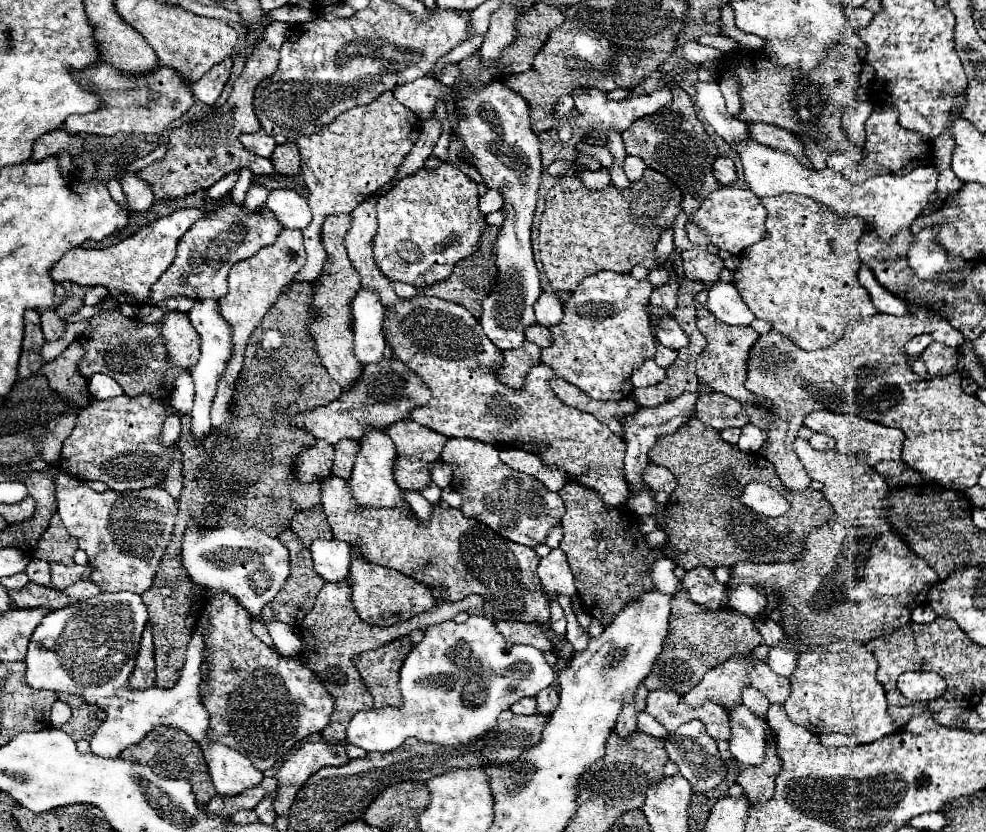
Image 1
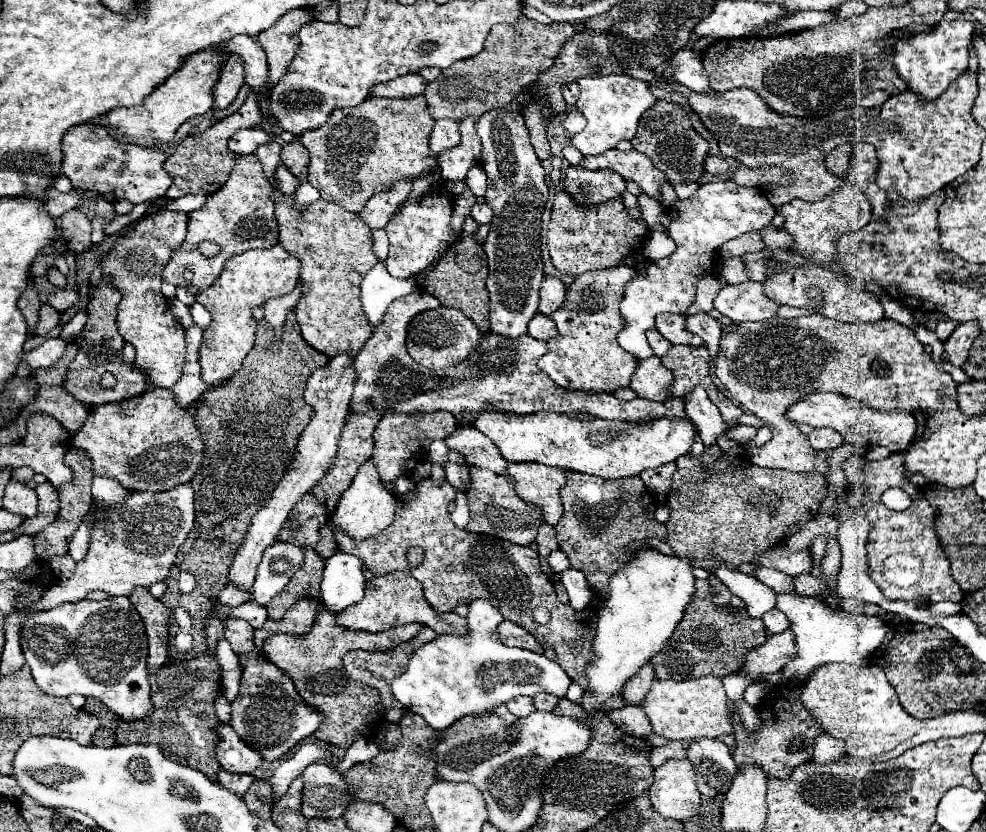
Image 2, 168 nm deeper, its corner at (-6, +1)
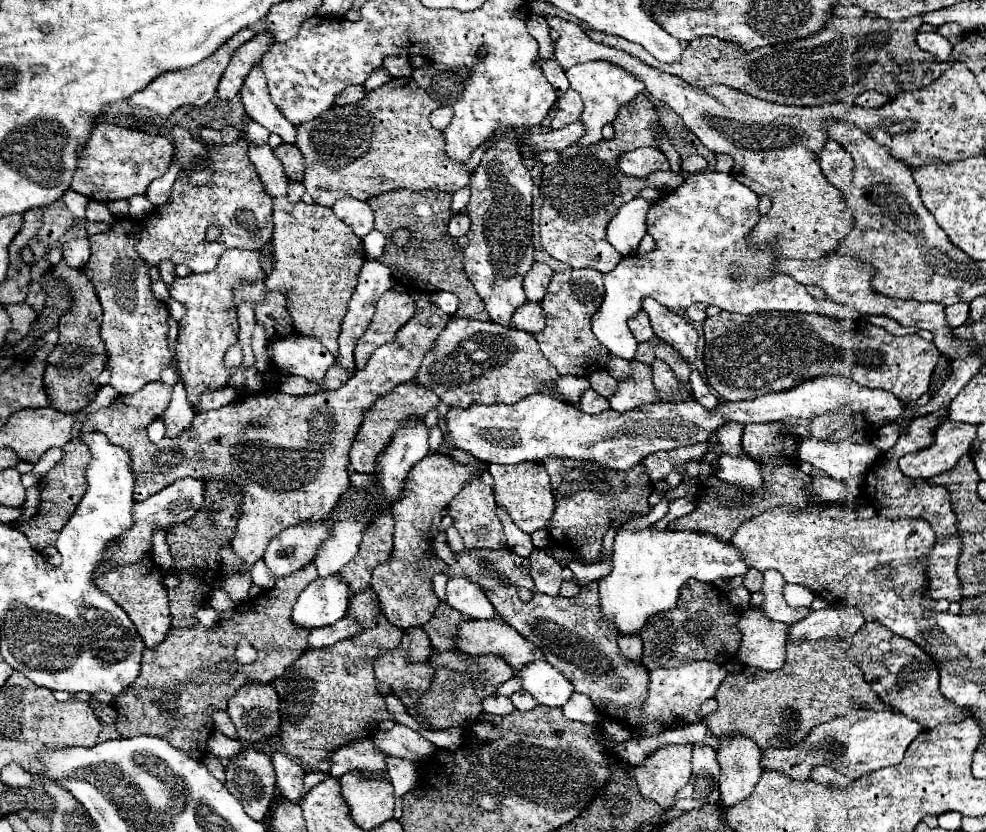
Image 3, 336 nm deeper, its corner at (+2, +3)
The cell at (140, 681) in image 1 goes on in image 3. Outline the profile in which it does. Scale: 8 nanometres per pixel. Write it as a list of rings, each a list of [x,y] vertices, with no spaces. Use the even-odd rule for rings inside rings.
[[[152,559],[136,561],[132,565],[120,567],[120,569],[104,571],[100,575],[100,579],[96,579],[100,589],[104,589],[128,613],[128,617],[136,625],[136,629],[138,629],[138,633],[144,639],[148,649],[156,647],[160,641],[164,641],[164,637],[170,629],[168,591],[166,591],[166,585],[162,581],[164,581],[164,573]]]

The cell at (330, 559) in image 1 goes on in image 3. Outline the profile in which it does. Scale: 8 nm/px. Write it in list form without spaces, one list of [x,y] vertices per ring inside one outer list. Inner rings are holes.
[[[330,575],[316,579],[300,593],[292,609],[292,623],[304,629],[320,629],[334,625],[346,615],[348,599],[348,585],[344,585],[340,577]]]

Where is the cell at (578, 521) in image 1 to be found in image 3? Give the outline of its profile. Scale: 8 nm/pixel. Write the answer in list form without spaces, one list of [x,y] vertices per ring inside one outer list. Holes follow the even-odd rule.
[[[546,457],[542,463],[550,475],[556,499],[556,511],[548,525],[548,533],[558,547],[576,549],[588,563],[600,555],[602,537],[614,519],[624,513],[646,515],[650,511],[648,495],[654,485],[642,463],[628,471],[616,471],[594,461],[572,461],[564,457]]]

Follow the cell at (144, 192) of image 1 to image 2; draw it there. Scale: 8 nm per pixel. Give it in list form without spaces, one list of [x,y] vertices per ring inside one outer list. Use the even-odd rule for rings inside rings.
[[[82,123],[72,127],[62,137],[62,173],[72,181],[73,187],[96,191],[112,203],[128,199],[136,205],[162,199],[166,189],[172,185],[172,177],[162,169],[164,161],[164,153],[132,143],[122,143],[100,125]]]

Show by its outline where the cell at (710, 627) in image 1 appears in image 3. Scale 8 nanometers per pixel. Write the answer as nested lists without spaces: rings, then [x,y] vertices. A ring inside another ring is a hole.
[[[698,581],[690,583],[690,587],[680,591],[680,599],[674,609],[660,613],[658,619],[648,619],[640,631],[644,641],[642,665],[648,671],[658,667],[680,667],[692,659],[712,659],[724,665],[736,657],[736,649],[740,647],[740,631],[736,627],[740,609],[730,605],[726,593],[716,585]]]

